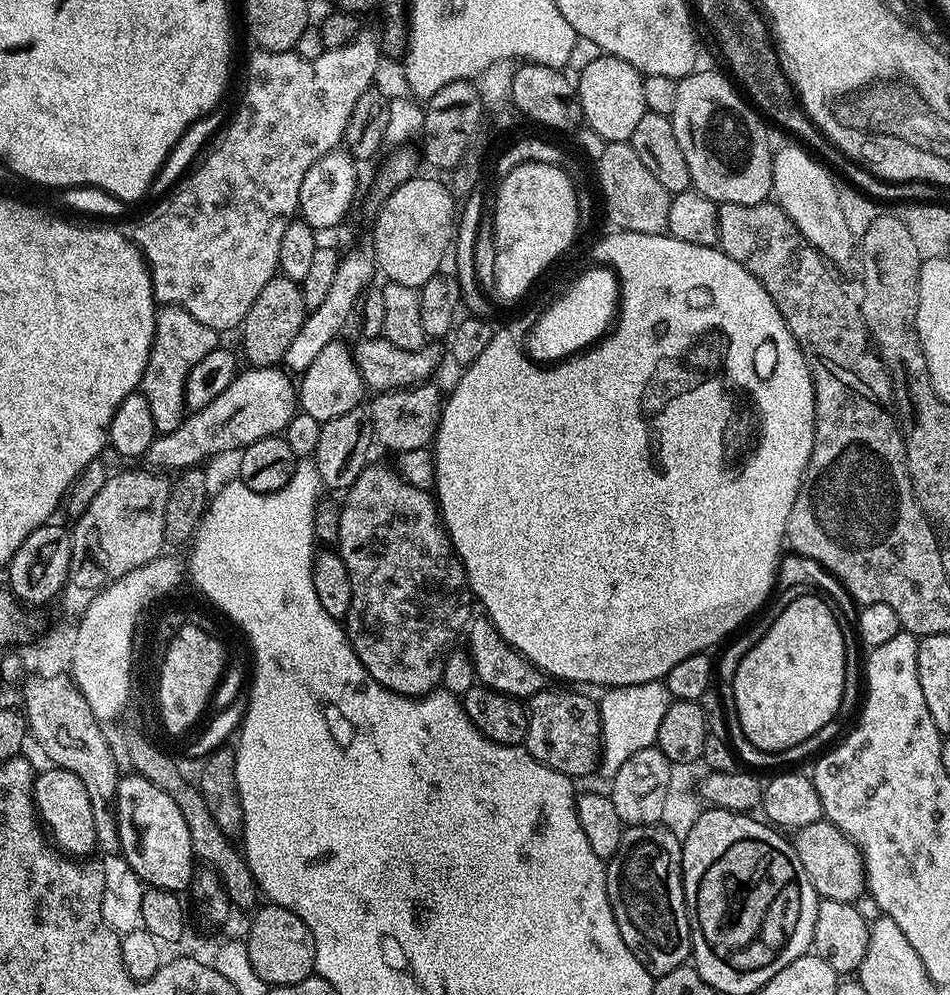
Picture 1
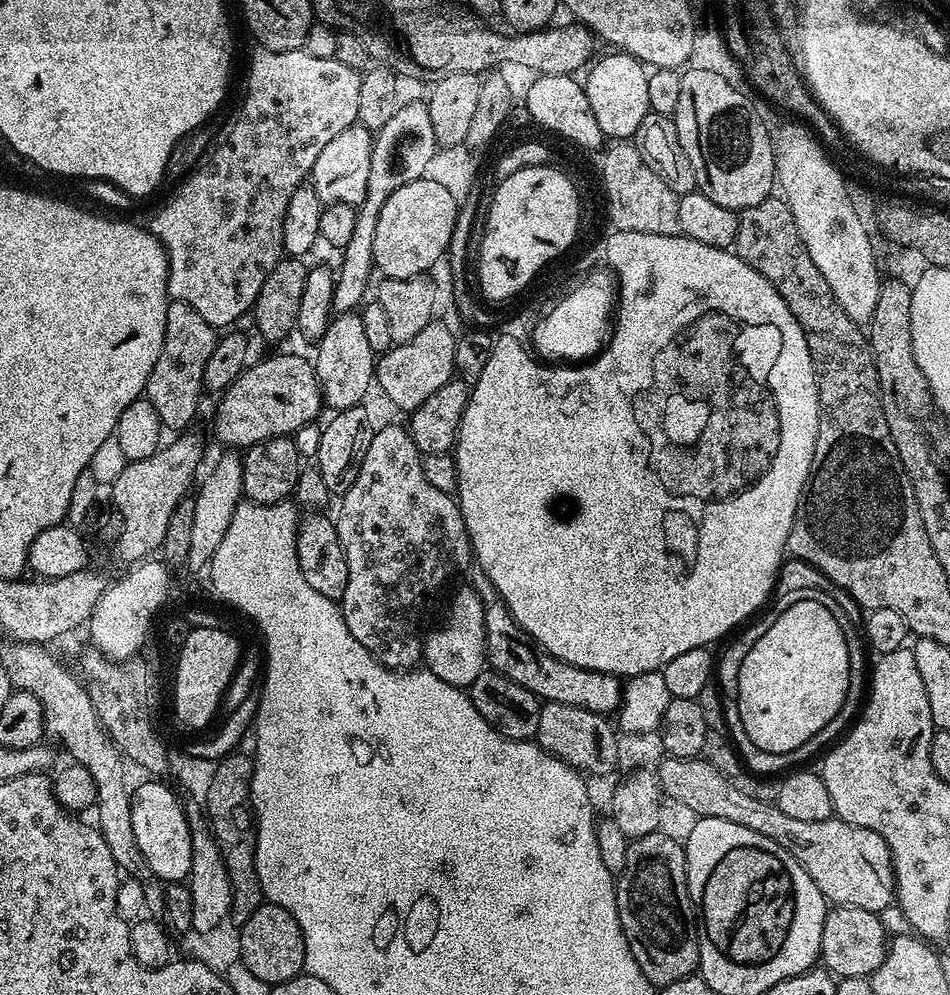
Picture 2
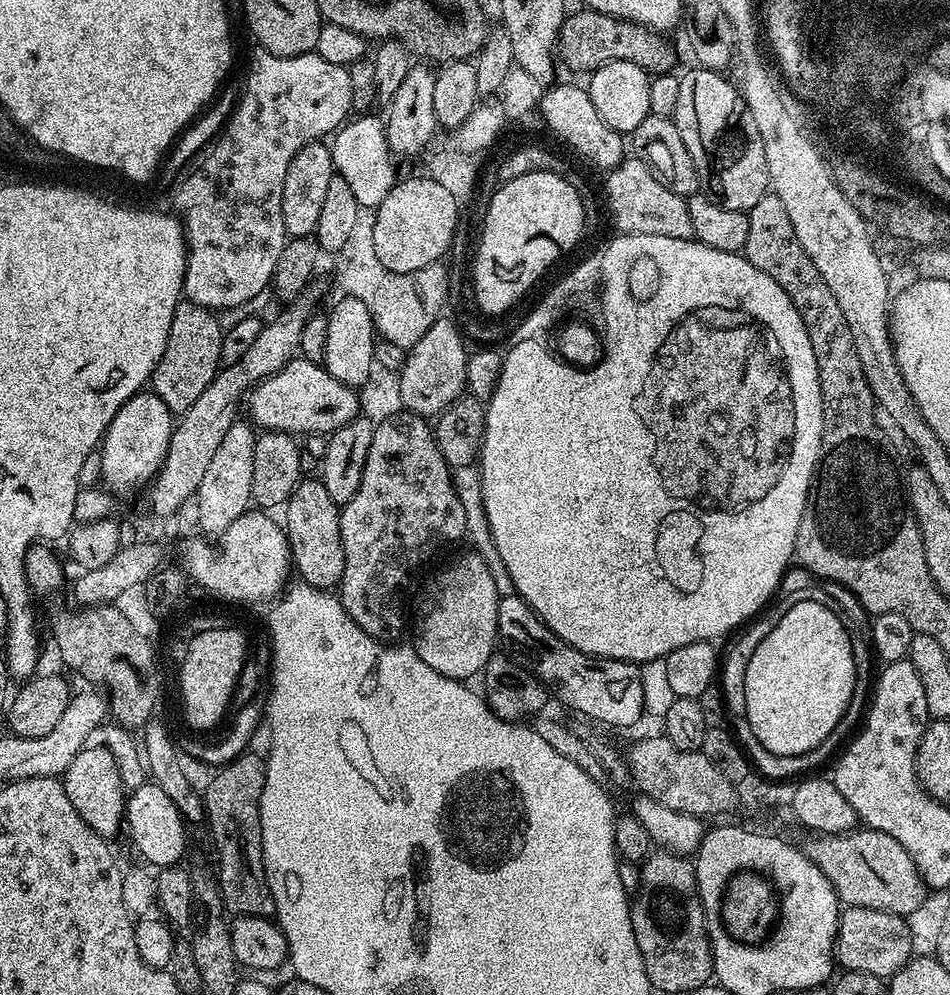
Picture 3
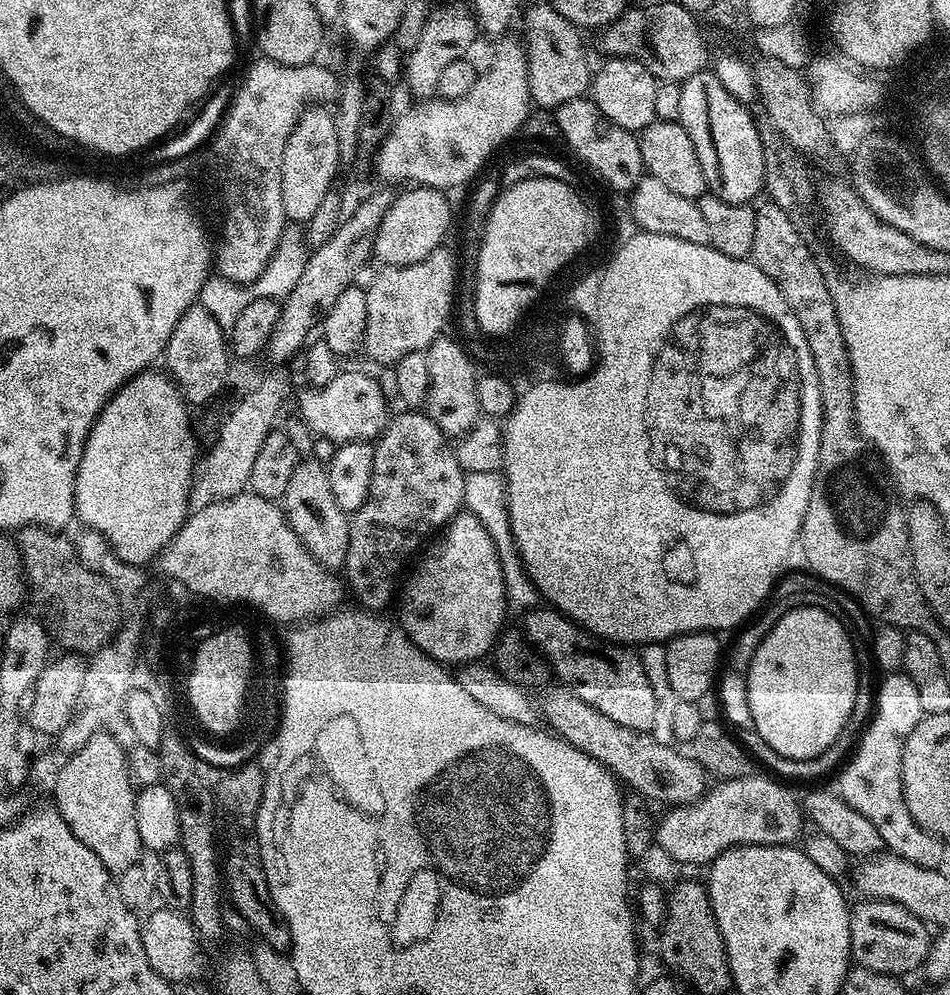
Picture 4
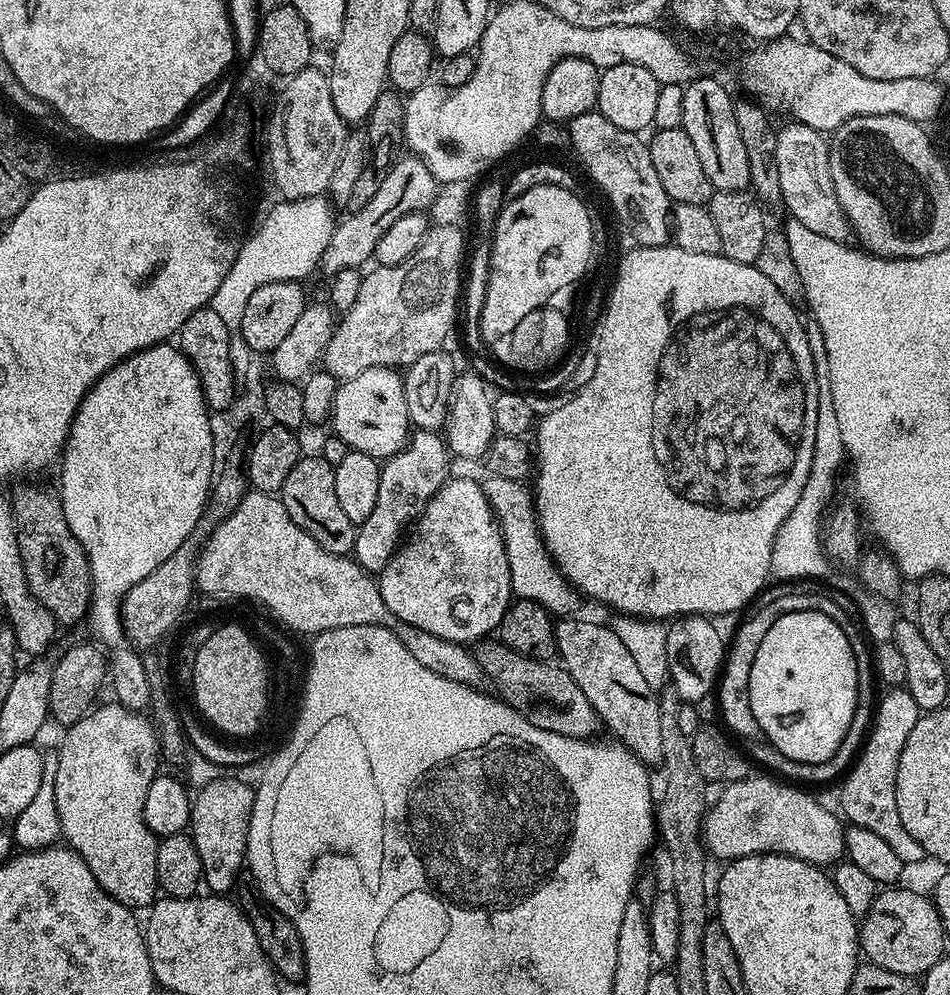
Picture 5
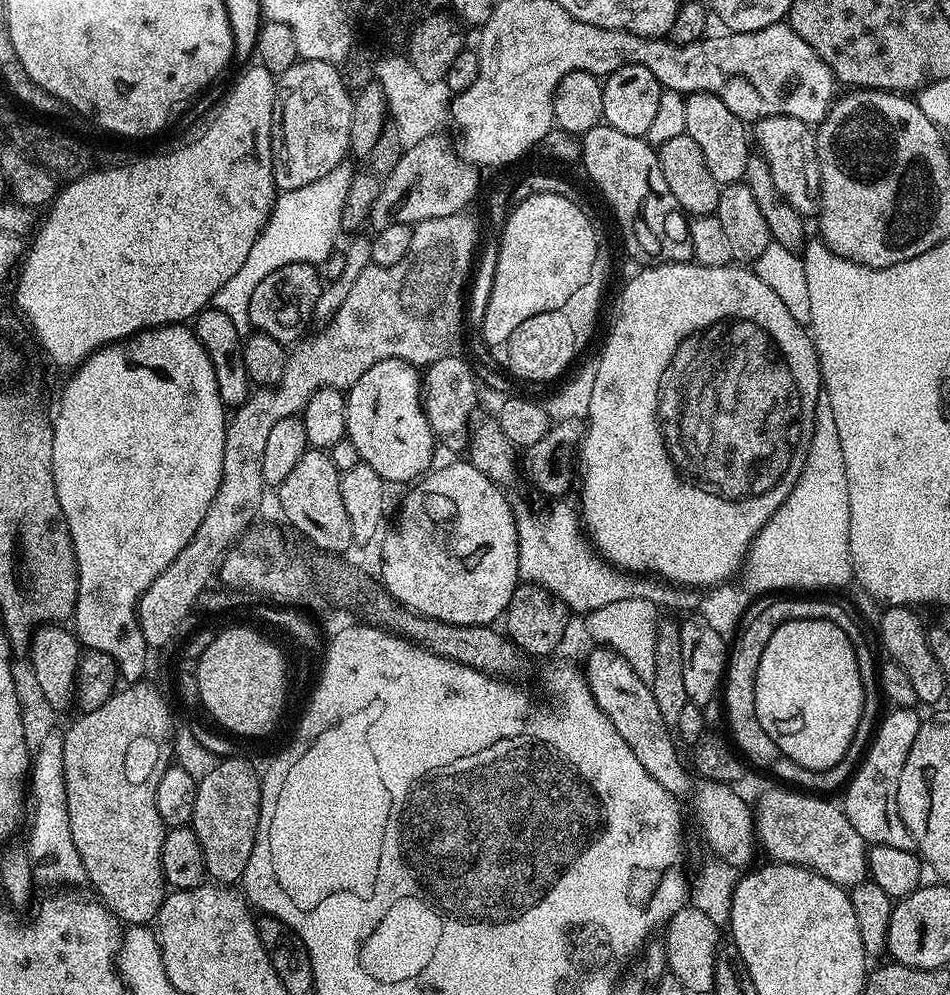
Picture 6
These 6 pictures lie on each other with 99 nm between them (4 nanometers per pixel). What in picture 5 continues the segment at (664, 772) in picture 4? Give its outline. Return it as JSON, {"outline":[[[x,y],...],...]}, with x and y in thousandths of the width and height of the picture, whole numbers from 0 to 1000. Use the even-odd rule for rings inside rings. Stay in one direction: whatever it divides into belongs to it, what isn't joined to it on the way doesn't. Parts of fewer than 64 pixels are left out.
{"outline":[[[511,641],[500,648],[499,658],[503,669],[509,674],[509,682],[516,688],[519,687],[521,698],[535,708],[545,718],[549,718],[562,730],[571,734],[579,734],[583,738],[599,740],[605,744],[617,744],[626,741],[627,735],[633,735],[634,725],[631,718],[621,710],[621,702],[608,693],[608,685],[600,681],[600,677],[588,666],[576,663],[563,663],[557,659],[545,657],[522,641]]]}

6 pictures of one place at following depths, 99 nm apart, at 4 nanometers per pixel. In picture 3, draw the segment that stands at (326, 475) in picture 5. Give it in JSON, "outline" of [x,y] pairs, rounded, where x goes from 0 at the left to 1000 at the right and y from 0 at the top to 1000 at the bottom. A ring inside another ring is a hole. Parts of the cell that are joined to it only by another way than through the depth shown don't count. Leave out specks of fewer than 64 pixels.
{"outline":[[[320,480],[305,496],[302,507],[298,508],[299,523],[297,530],[303,537],[303,552],[307,554],[307,565],[319,586],[328,591],[349,593],[357,588],[364,573],[364,557],[360,537],[363,532],[358,528],[359,508],[347,501],[347,495],[336,480]]]}

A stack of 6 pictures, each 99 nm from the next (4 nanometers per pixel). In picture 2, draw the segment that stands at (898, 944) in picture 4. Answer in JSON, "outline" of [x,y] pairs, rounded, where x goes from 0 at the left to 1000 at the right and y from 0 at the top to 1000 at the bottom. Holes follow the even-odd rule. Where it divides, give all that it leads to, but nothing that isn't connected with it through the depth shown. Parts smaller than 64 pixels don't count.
{"outline":[[[894,909],[873,912],[872,922],[865,931],[865,951],[863,965],[866,972],[877,982],[917,982],[928,971],[931,960],[935,958],[936,938],[931,938],[927,922],[916,915],[903,915]]]}

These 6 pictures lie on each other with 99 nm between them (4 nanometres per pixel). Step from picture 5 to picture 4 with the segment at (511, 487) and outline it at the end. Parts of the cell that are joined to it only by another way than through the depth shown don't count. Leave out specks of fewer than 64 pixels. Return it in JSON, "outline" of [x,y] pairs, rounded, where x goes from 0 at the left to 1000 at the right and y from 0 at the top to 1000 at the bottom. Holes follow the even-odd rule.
{"outline":[[[494,474],[488,480],[488,511],[498,515],[507,529],[512,529],[512,537],[520,541],[522,556],[528,569],[528,581],[531,582],[531,598],[548,599],[552,602],[551,610],[558,612],[565,610],[566,596],[564,588],[556,579],[552,571],[549,561],[545,557],[545,549],[541,545],[541,537],[537,533],[537,517],[535,516],[535,493],[531,487],[531,480],[526,474]]]}

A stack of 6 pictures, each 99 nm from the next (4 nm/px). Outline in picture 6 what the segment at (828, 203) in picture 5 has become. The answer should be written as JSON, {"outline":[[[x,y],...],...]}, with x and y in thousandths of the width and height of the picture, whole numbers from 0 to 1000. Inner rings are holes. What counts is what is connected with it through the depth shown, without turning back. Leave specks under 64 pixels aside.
{"outline":[[[812,117],[805,121],[795,122],[794,129],[795,148],[796,145],[800,148],[797,149],[799,156],[804,158],[806,167],[811,167],[811,176],[815,178],[815,187],[819,187],[819,195],[823,195],[823,199],[827,199],[827,203],[832,203],[832,207],[836,207],[836,211],[840,211],[843,217],[854,218],[854,213],[856,216],[860,212],[863,199],[863,168],[859,158],[858,132],[840,119],[831,117]]]}

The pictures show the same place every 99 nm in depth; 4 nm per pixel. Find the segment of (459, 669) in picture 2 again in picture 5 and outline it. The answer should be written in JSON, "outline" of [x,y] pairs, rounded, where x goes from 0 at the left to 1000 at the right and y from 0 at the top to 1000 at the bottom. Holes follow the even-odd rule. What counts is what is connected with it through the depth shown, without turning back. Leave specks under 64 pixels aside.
{"outline":[[[488,478],[482,479],[481,482],[479,480],[468,482],[467,487],[457,496],[457,501],[453,501],[453,505],[447,509],[446,514],[442,516],[433,535],[428,542],[414,555],[412,561],[408,562],[406,570],[398,577],[402,605],[406,605],[411,617],[415,617],[423,625],[427,625],[432,629],[440,629],[440,633],[448,633],[448,637],[457,637],[461,641],[469,641],[479,647],[493,649],[498,645],[504,645],[517,640],[525,632],[535,608],[541,602],[541,592],[539,590],[539,565],[533,557],[533,549],[526,536],[526,530],[522,524],[522,519],[518,516],[518,510],[512,501],[508,489],[504,485],[500,486],[499,483],[492,482]]]}

